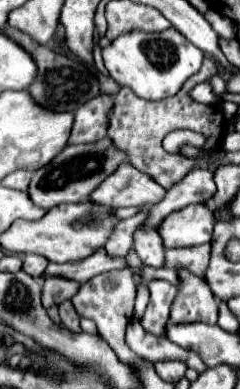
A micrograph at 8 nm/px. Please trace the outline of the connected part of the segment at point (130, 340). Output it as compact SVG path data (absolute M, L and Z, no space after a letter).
M133 319L127 327L127 345L141 357L149 359L151 363L161 361L161 359L179 359L183 361L187 367L195 369L197 373L203 373L203 369L207 369L207 365L201 361L201 357L189 349L181 349L175 343L171 343L165 337L157 337L157 335L149 335L141 323L137 319Z

